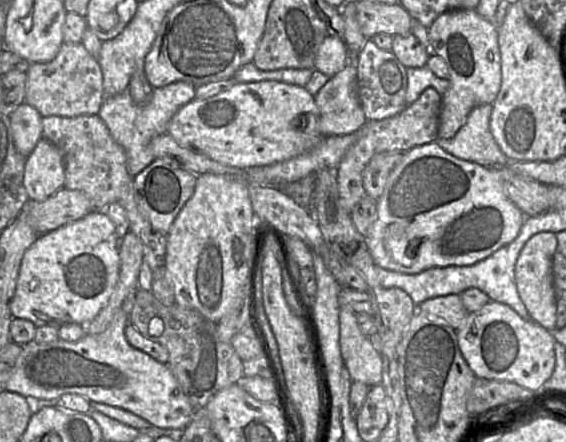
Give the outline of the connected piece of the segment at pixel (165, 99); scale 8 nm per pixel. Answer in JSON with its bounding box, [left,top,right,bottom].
[98,81,196,177]

